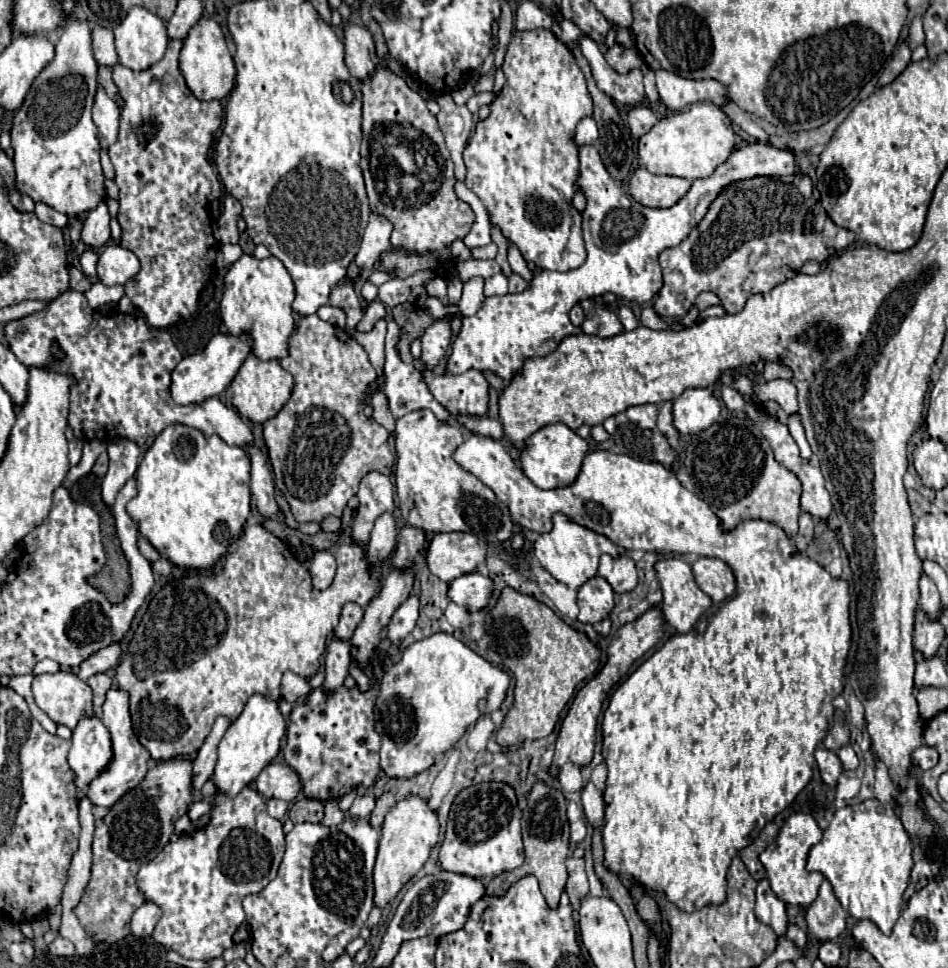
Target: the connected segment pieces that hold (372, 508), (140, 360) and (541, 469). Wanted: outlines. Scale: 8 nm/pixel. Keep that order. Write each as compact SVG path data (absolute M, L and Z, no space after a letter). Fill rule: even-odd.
M372 471L360 481L358 489L358 509L352 519L352 539L358 545L366 545L370 541L370 531L374 521L382 513L394 513L394 485L390 477Z
M66 291L66 295L60 295L44 307L38 313L26 315L22 319L8 321L4 325L4 339L10 347L10 351L26 365L26 367L38 367L54 373L66 373L70 375L72 387L70 387L70 415L68 425L74 431L74 437L82 441L112 441L116 437L126 437L138 447L144 449L148 441L152 441L162 429L166 429L172 423L194 427L206 435L218 435L224 443L246 447L254 443L254 435L250 431L250 423L242 419L234 409L226 407L220 399L212 397L204 403L192 403L192 405L176 405L170 399L170 373L180 363L182 355L178 347L174 345L170 333L166 329L154 329L150 327L142 317L132 317L124 313L102 313L88 307L88 301L84 293L80 291ZM58 343L60 351L64 351L64 359L58 359L52 353L52 345Z
M554 423L554 425L548 425L544 429L536 431L534 435L530 435L524 441L524 445L520 449L520 455L518 455L518 461L520 461L520 467L522 467L524 475L536 487L556 489L556 487L566 487L566 485L574 483L586 453L588 453L588 443L582 437L578 437L564 423Z

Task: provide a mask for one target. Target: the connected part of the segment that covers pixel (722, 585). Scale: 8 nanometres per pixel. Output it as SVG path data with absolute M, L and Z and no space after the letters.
M698 557L692 563L692 571L698 587L712 597L714 603L728 599L736 589L736 579L732 569L714 557Z

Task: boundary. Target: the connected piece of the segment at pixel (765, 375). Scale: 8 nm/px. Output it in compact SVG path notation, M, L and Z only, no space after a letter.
M766 363L764 371L762 371L762 379L764 381L772 381L772 379L792 379L792 371L788 367L782 367L778 363Z

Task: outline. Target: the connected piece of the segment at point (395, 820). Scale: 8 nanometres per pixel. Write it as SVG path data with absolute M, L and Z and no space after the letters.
M410 797L402 799L402 803L396 803L384 819L384 825L380 829L380 847L378 857L374 865L374 905L384 909L388 901L392 901L398 891L424 867L424 863L430 857L432 847L438 843L438 831L440 823L436 813L428 807L424 799Z

